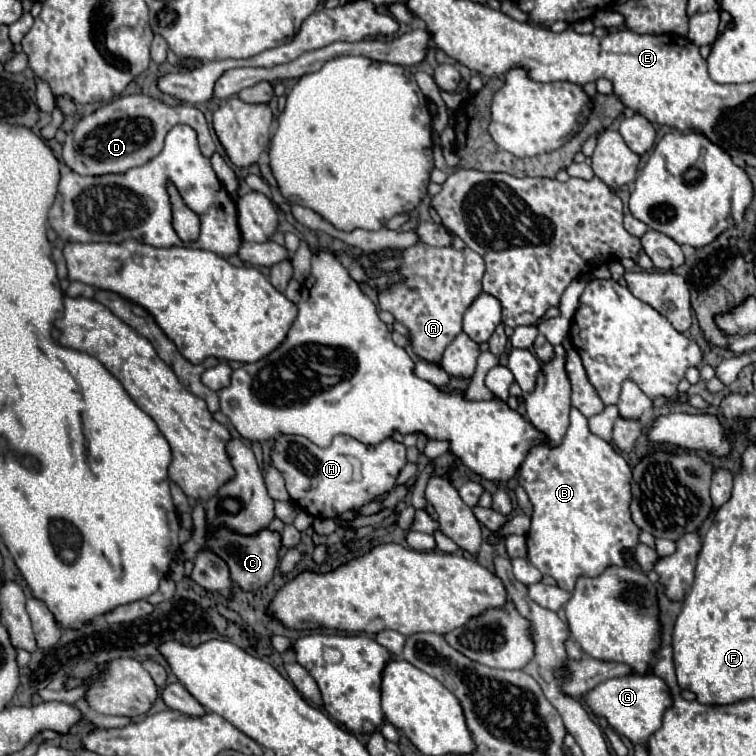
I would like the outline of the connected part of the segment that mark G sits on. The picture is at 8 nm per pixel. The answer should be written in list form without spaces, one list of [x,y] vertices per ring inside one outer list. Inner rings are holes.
[[[627,675],[603,681],[583,695],[585,705],[595,717],[603,717],[619,733],[631,739],[631,743],[647,743],[649,735],[661,727],[665,709],[671,705],[669,687],[657,675]]]

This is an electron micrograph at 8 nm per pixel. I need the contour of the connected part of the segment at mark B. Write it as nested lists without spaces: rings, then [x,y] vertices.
[[[571,409],[571,425],[563,437],[563,441],[555,447],[533,447],[527,455],[527,459],[523,461],[521,469],[519,469],[519,485],[527,491],[531,503],[533,503],[533,515],[531,515],[531,529],[527,533],[527,547],[529,547],[529,561],[543,573],[543,575],[551,575],[557,585],[565,591],[573,591],[575,589],[575,581],[577,577],[597,577],[601,575],[609,565],[617,565],[617,567],[623,567],[627,565],[627,559],[625,559],[625,551],[633,553],[633,559],[635,559],[635,549],[639,545],[639,533],[641,529],[637,525],[633,525],[633,519],[631,519],[631,513],[629,513],[629,505],[631,505],[631,489],[629,489],[629,477],[631,477],[631,467],[629,463],[625,461],[625,457],[613,449],[613,445],[597,435],[593,435],[587,427],[587,419],[577,411],[577,409]]]

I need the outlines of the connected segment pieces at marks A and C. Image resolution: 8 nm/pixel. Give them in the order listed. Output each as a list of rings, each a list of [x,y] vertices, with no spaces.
[[[417,243],[403,249],[401,273],[407,277],[407,287],[411,289],[405,289],[405,281],[391,285],[387,293],[379,293],[379,307],[411,329],[413,351],[419,357],[439,363],[447,345],[461,333],[463,313],[481,295],[485,263],[469,247],[453,249]]]
[[[197,503],[195,509],[193,509],[193,523],[195,523],[195,531],[191,535],[191,539],[181,545],[181,559],[195,559],[197,551],[201,547],[209,547],[213,549],[221,559],[227,561],[229,569],[231,569],[231,579],[245,591],[251,591],[251,589],[257,589],[257,587],[263,587],[265,583],[271,581],[273,577],[273,571],[277,567],[277,553],[281,549],[281,543],[279,543],[279,533],[273,533],[269,529],[263,529],[259,531],[257,535],[253,537],[245,537],[245,535],[237,535],[233,531],[227,531],[227,529],[219,529],[215,531],[211,537],[205,533],[205,509]]]

